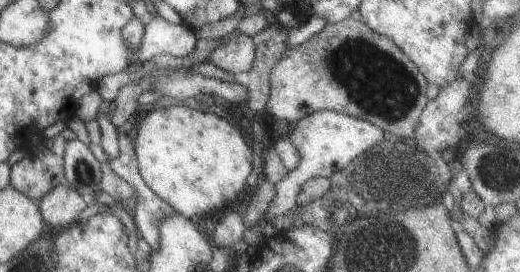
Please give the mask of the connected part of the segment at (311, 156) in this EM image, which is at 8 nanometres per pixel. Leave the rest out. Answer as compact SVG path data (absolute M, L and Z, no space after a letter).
M320 109L294 124L289 124L286 138L299 152L300 162L275 184L276 196L263 216L268 223L297 206L298 193L307 180L314 177L330 178L336 171L346 168L362 152L380 144L384 140L384 132L378 126L364 122L364 119L338 111Z

